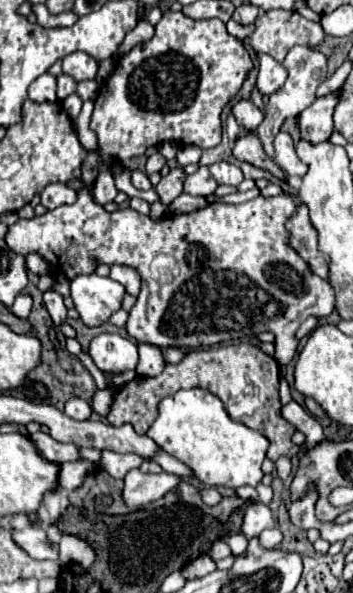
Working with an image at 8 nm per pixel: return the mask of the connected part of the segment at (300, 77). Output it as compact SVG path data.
M298 45L298 47L292 47L284 59L284 67L288 71L288 79L284 83L284 87L280 89L280 93L274 93L266 105L266 117L264 121L258 125L256 129L256 135L260 137L262 145L264 145L264 151L270 159L274 159L274 147L272 147L272 141L274 137L278 135L284 119L288 117L298 117L308 105L312 105L312 101L316 99L316 87L326 79L326 57L318 51L318 49L312 49L312 47L306 47L306 45Z

